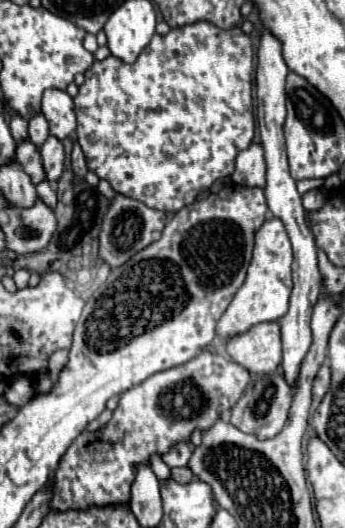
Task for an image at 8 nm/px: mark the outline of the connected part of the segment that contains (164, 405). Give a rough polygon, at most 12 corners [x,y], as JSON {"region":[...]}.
{"region":[[203,351],[121,395],[53,477],[53,509],[127,503],[133,465],[251,383]]}

